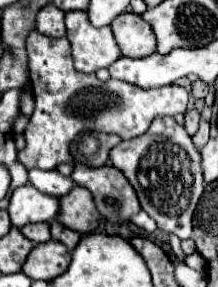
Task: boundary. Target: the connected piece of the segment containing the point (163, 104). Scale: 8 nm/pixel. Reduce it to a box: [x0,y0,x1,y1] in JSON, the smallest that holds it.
[19,31,189,171]

